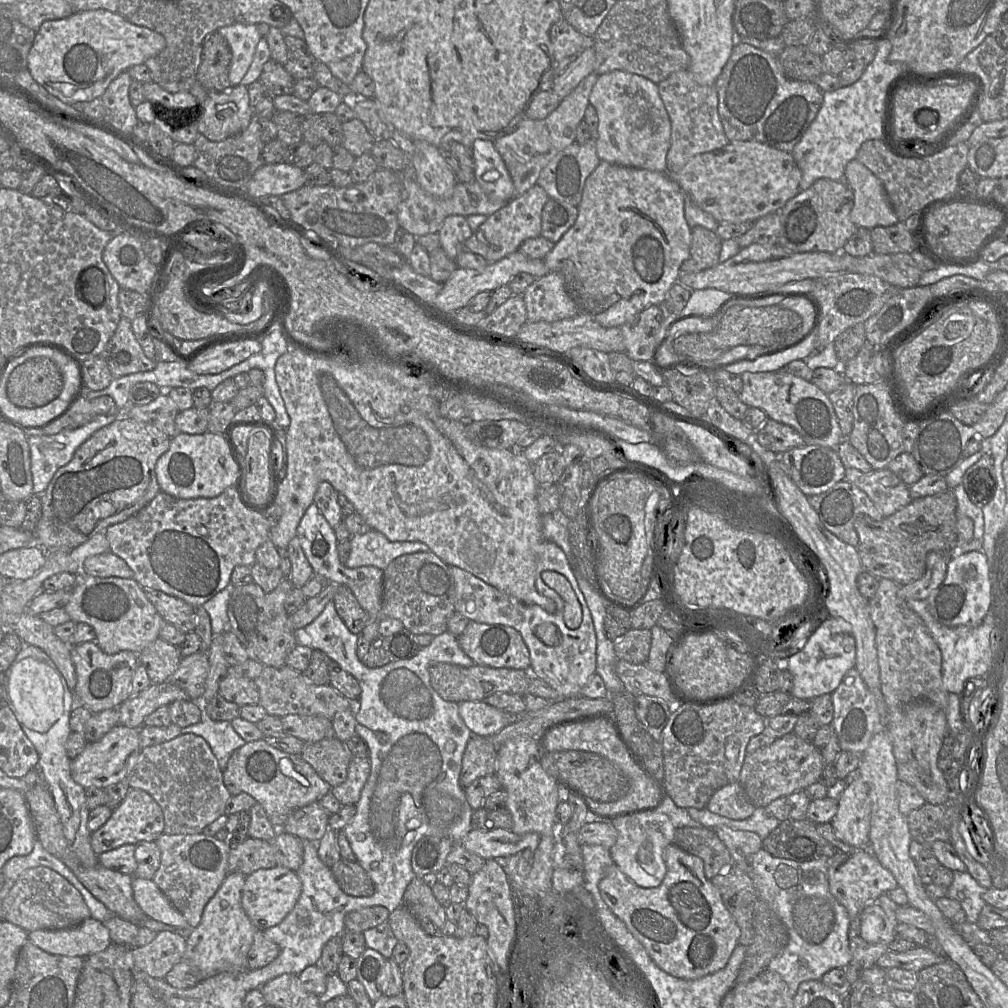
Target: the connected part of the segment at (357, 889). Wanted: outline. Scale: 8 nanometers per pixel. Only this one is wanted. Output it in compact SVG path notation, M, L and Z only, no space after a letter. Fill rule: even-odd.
M341 858L331 868L334 878L342 891L354 897L368 897L375 891L375 885L357 861Z

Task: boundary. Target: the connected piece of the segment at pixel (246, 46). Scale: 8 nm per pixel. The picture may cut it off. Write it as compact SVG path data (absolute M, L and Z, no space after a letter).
M238 22L219 28L217 31L227 40L232 50L228 77L231 86L237 86L246 75L262 36L256 25Z

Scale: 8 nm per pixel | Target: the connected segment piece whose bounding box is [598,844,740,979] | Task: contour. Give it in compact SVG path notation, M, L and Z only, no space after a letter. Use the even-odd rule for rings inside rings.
M675 844L663 851L666 872L658 886L641 887L627 877L617 865L606 869L606 876L599 882L602 899L611 911L625 923L633 936L644 946L652 960L668 974L697 979L724 968L737 944L740 929L725 907L719 890L707 879L703 860L689 854Z

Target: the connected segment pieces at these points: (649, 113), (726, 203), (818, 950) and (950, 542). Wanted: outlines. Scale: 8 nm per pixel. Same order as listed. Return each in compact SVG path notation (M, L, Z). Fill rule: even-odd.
M614 70L598 76L590 92L589 103L598 117L595 144L601 161L667 172L666 155L671 144L671 123L657 84L641 75Z
M757 141L729 142L720 149L692 157L679 171L669 173L684 194L702 210L712 215L718 223L742 223L780 210L799 191L801 170L791 152L785 152Z
M760 849L751 859L751 878L760 898L766 901L785 923L789 941L768 964L795 995L801 982L820 980L833 968L845 968L851 961L848 941L850 918L847 910L831 894L828 884L828 859L808 862L777 858Z
M952 490L913 499L894 514L876 521L857 515L854 527L859 538L857 546L864 571L877 578L887 578L899 586L920 579L925 571L929 552L949 552L957 542L957 501Z

